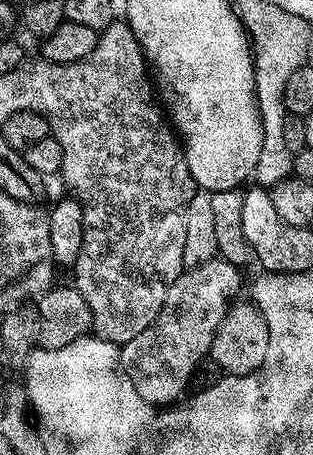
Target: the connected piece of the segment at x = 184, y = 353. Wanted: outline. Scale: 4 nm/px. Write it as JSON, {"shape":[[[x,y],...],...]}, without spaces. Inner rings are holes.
{"shape":[[[219,257],[197,267],[187,268],[176,278],[174,285],[170,285],[158,317],[154,317],[154,321],[150,321],[150,325],[146,325],[146,329],[142,329],[138,337],[126,341],[120,347],[120,366],[130,377],[130,381],[134,381],[134,389],[138,389],[138,393],[148,404],[170,403],[190,387],[192,374],[211,352],[216,330],[224,320],[230,304],[237,298],[236,290],[240,287],[240,275],[241,268]]]}

